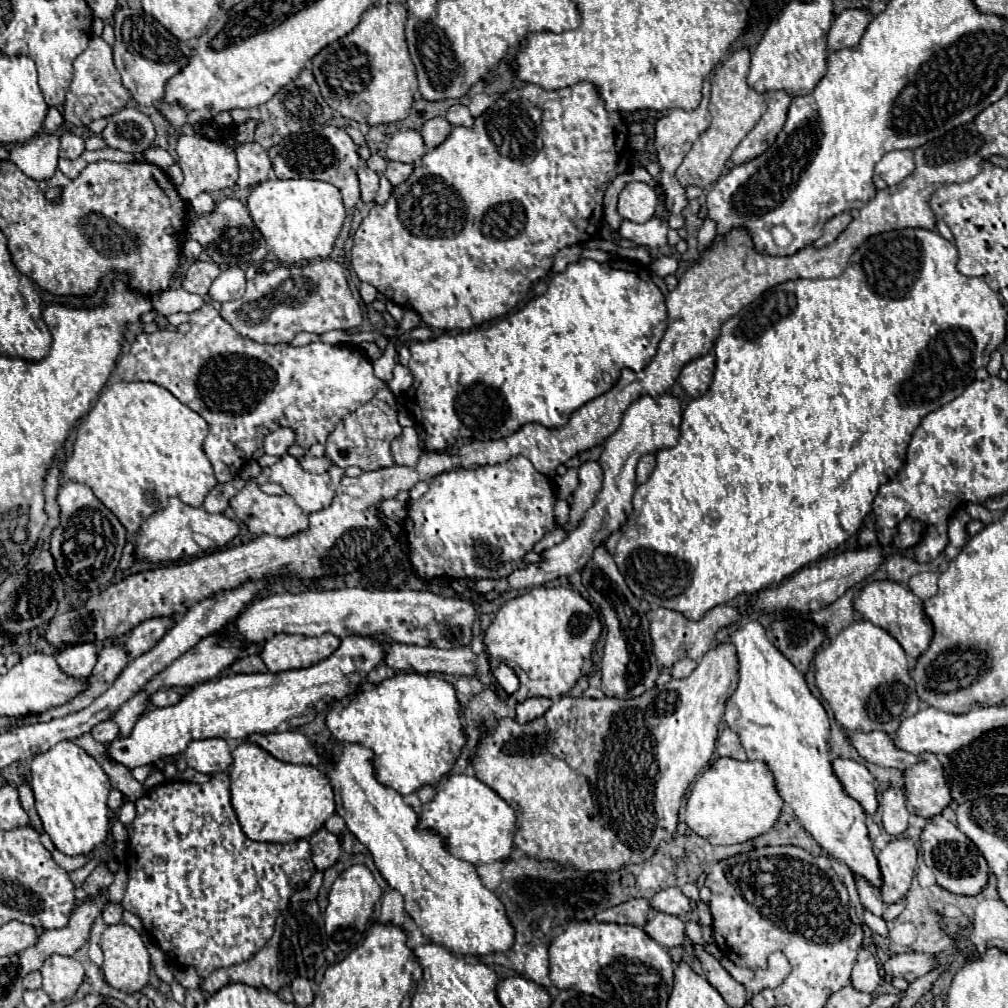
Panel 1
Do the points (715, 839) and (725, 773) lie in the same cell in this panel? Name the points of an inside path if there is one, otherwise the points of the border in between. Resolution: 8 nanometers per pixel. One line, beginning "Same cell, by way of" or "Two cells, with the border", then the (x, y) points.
Same cell, by way of (718, 825), (732, 786)

